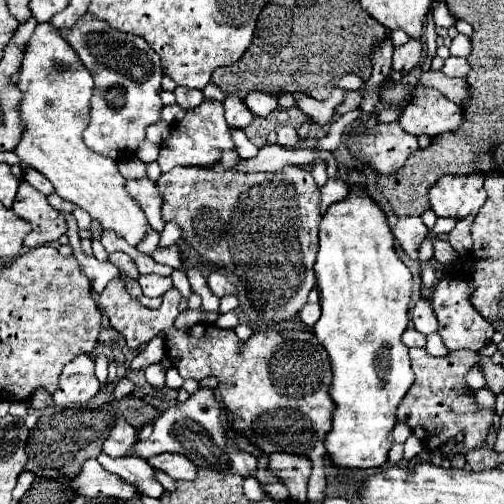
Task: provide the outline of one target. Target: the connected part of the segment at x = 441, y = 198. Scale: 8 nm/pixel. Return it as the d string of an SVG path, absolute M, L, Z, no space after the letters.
M483 174L439 178L439 182L429 190L433 212L439 218L455 220L463 220L469 214L477 214L487 200L483 180Z

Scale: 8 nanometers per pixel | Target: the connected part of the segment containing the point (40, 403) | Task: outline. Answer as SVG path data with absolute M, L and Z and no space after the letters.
M37 390L31 396L31 408L35 408L35 410L41 410L43 406L47 406L47 402L51 402L51 394L45 390Z

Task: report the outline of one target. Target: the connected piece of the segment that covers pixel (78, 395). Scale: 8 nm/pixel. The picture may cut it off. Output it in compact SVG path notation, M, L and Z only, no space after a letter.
M77 356L69 362L59 378L59 390L53 394L55 406L85 404L95 398L99 382L95 378L95 362L91 356Z

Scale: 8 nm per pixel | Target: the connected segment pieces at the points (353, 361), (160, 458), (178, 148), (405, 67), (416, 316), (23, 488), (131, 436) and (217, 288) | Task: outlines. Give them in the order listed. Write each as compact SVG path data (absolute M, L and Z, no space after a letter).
M351 172L351 190L343 202L329 206L327 214L319 226L319 252L315 262L315 276L319 288L319 304L323 314L315 324L315 336L319 344L327 350L331 360L331 400L335 404L333 410L333 428L325 438L325 450L337 468L377 468L387 462L387 454L393 444L393 428L397 422L397 406L415 382L409 350L401 342L403 332L407 330L407 310L411 298L411 272L401 262L395 246L393 234L387 226L385 212L367 196L367 192L359 186L365 176Z
M157 454L147 458L147 464L151 464L155 470L165 472L173 480L193 480L197 474L197 466L183 454Z
M205 100L193 110L187 110L185 118L175 122L171 126L171 138L163 142L157 164L161 166L161 172L169 172L175 166L201 166L201 168L213 168L225 150L233 150L233 140L227 128L227 122L223 118L223 106L213 100Z
M409 38L407 44L395 48L395 52L393 52L393 70L409 72L411 68L415 68L419 64L421 52L423 52L421 40L419 38Z
M419 300L413 308L413 326L421 332L421 334L433 334L437 332L437 320L435 320L435 312L431 308L429 300Z
M21 472L21 474L19 474L19 480L17 480L17 486L15 486L15 490L13 490L13 498L15 498L15 500L23 498L23 494L31 488L33 480L35 480L35 474L33 474L33 472Z
M117 418L111 432L109 432L109 438L103 442L103 452L111 458L119 458L119 456L125 456L127 448L135 442L135 428L125 422L125 418Z
M211 272L209 274L209 288L219 298L223 298L227 294L237 294L237 286L221 272Z

